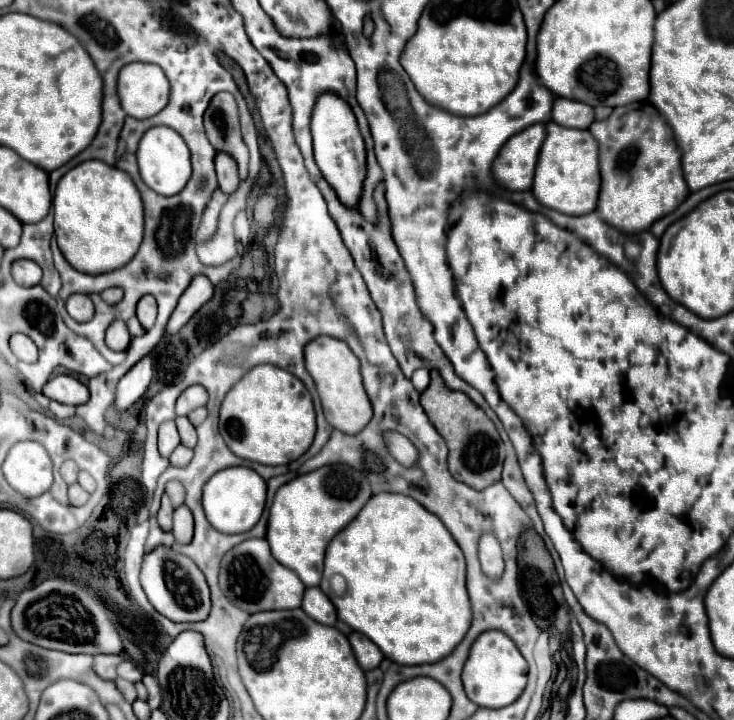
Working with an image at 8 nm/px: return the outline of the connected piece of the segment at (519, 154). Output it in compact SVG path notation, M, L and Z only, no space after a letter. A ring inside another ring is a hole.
M539 123L517 133L507 145L503 145L493 163L493 175L501 187L511 191L531 189L535 161L545 137L545 123Z

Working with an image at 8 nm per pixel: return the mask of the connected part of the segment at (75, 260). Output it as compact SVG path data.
M97 159L85 161L61 177L53 197L53 209L57 245L65 259L71 263L71 267L75 267L81 273L99 275L125 267L135 257L143 241L143 201L139 197L135 183L121 169L111 167L107 163L99 163Z

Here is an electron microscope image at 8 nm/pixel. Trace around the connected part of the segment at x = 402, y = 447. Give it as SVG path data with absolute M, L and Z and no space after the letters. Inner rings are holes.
M391 433L391 437L387 437L387 447L401 465L413 467L417 463L418 453L415 445L405 437L399 437L399 433Z

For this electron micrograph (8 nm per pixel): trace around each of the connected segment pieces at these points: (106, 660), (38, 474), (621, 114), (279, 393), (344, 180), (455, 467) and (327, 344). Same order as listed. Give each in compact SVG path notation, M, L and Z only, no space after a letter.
M95 655L93 667L101 679L117 679L117 665L123 659L123 655Z
M21 441L11 447L3 473L9 485L25 497L43 495L53 483L53 463L43 445Z
M649 101L613 109L607 119L595 121L589 131L599 141L603 183L597 213L605 221L625 233L639 233L639 229L649 229L687 199L689 187L683 179L679 147L669 125Z
M257 365L235 383L221 403L221 437L241 459L263 465L287 465L299 459L315 437L315 409L301 379L275 365Z
M323 93L323 97L319 97L319 105L315 105L315 115L311 117L311 133L313 133L315 161L325 181L335 189L339 201L345 207L357 207L363 193L367 163L365 163L365 143L359 133L355 115L351 113L351 107L341 97L335 97L333 93Z
M431 371L431 383L421 393L421 405L449 447L449 471L453 479L477 491L501 481L505 447L493 421L483 413L483 409L479 409L465 393L447 389L437 371Z
M323 335L323 337L313 339L307 345L305 361L307 361L307 371L315 379L315 385L317 385L321 403L323 403L323 411L331 427L347 435L359 433L359 429L363 429L373 417L373 407L363 387L363 379L359 371L359 359L353 355L353 351L343 341Z

